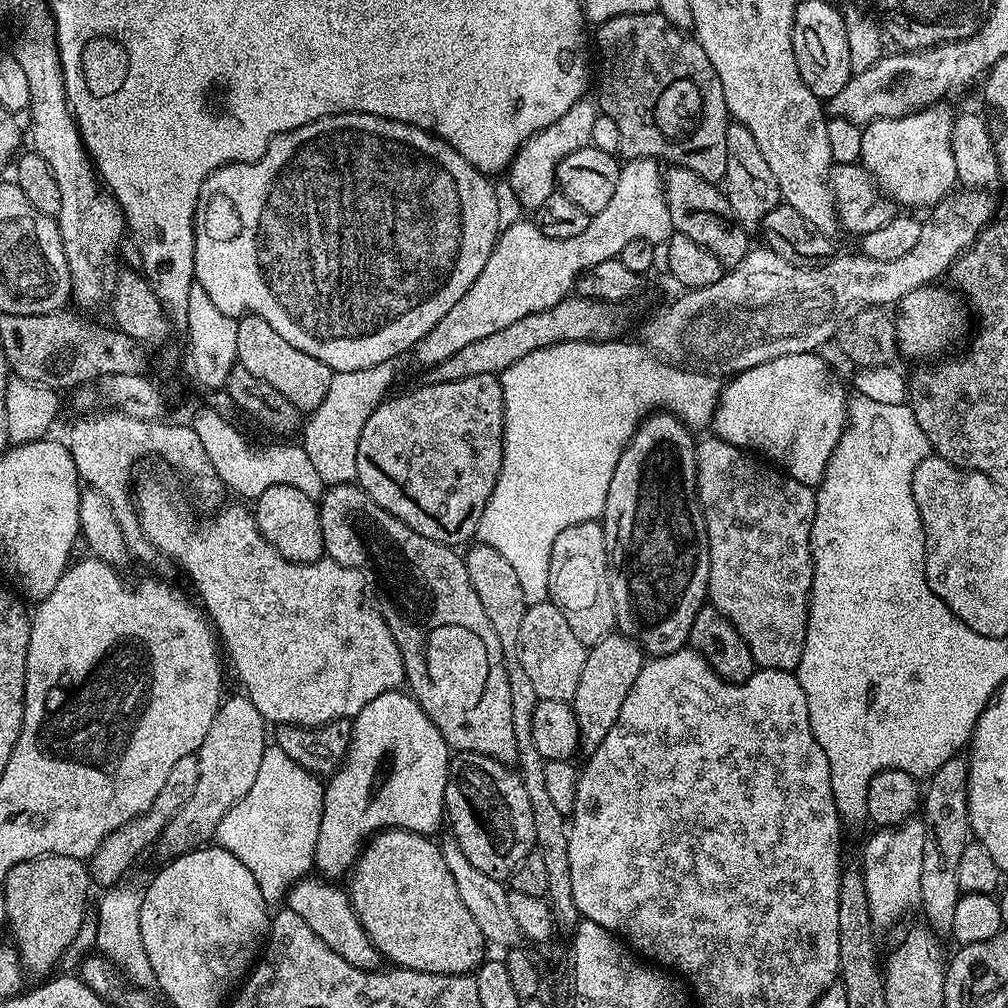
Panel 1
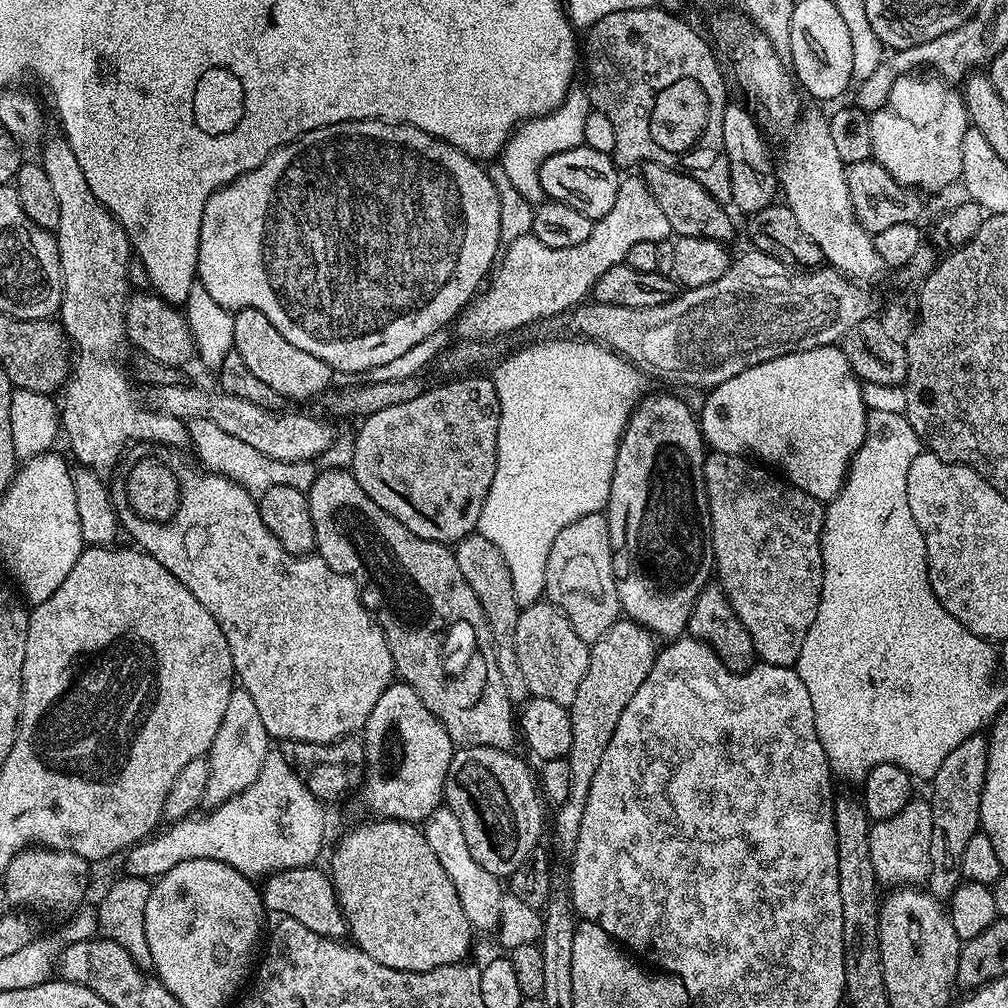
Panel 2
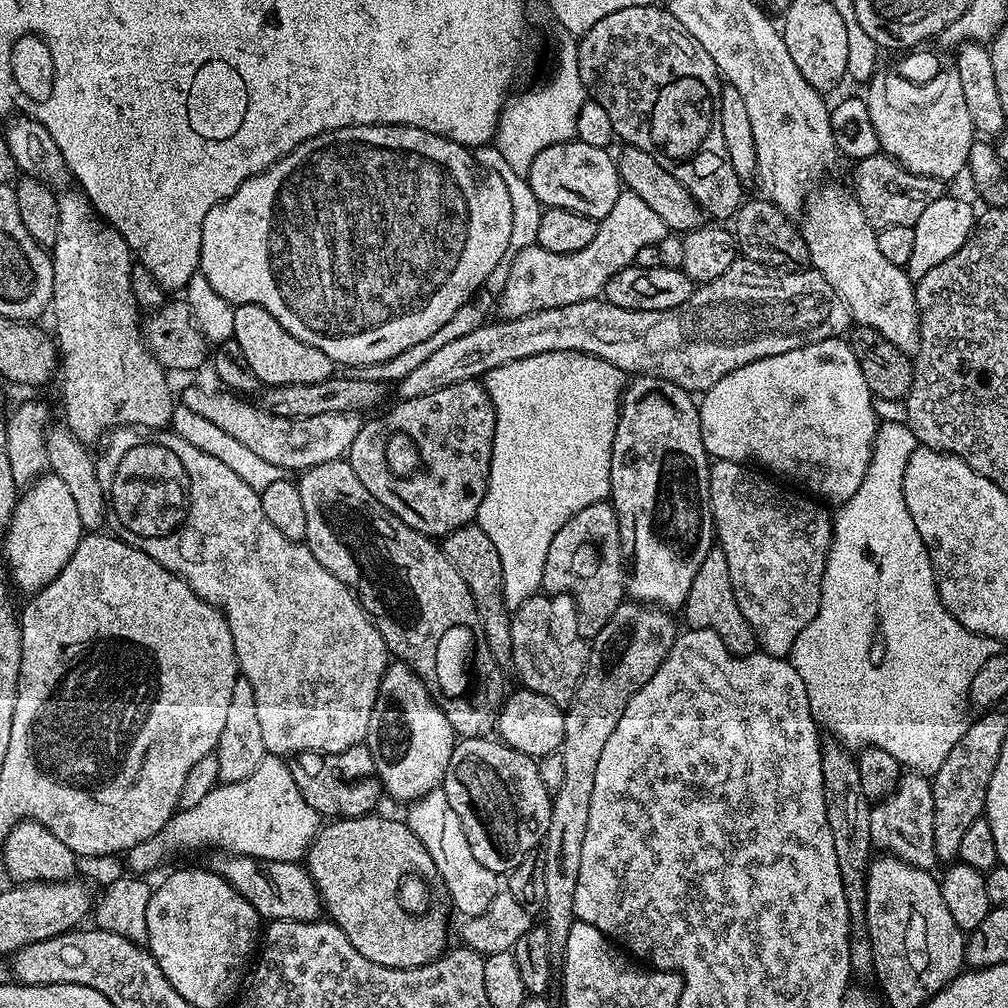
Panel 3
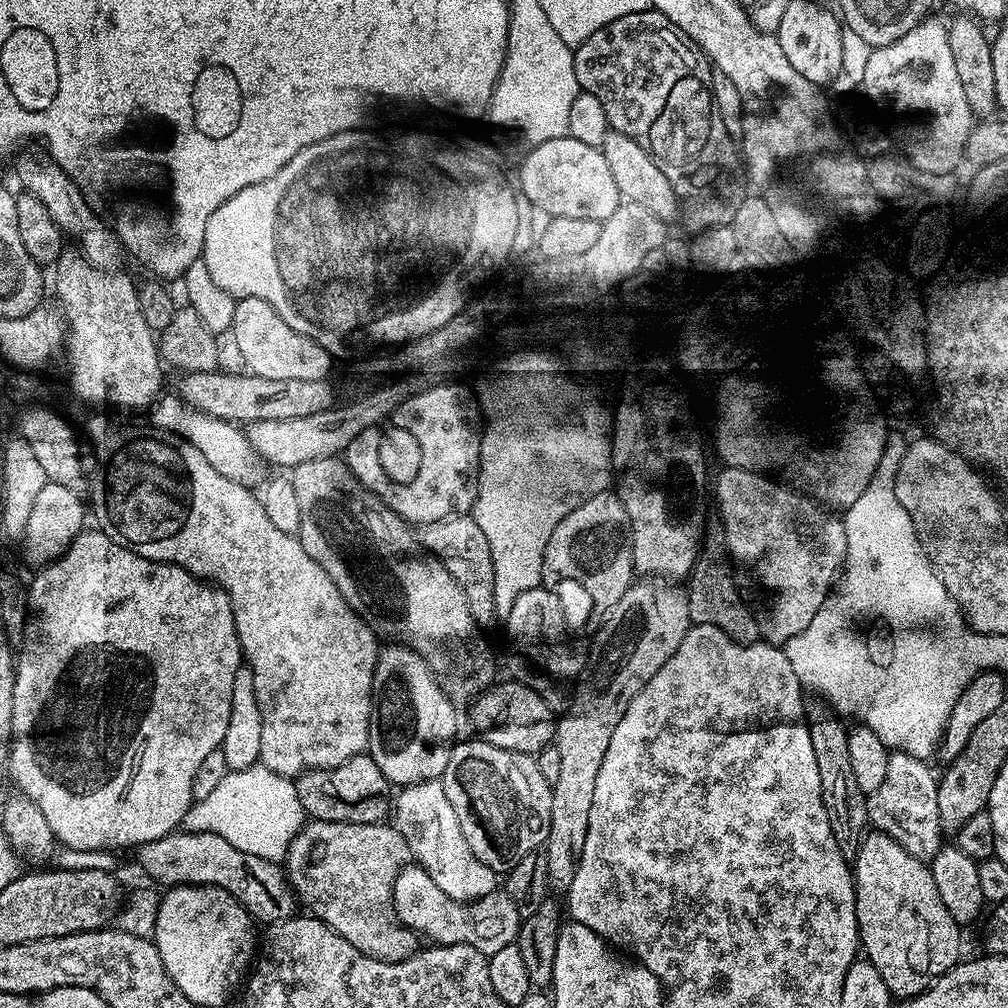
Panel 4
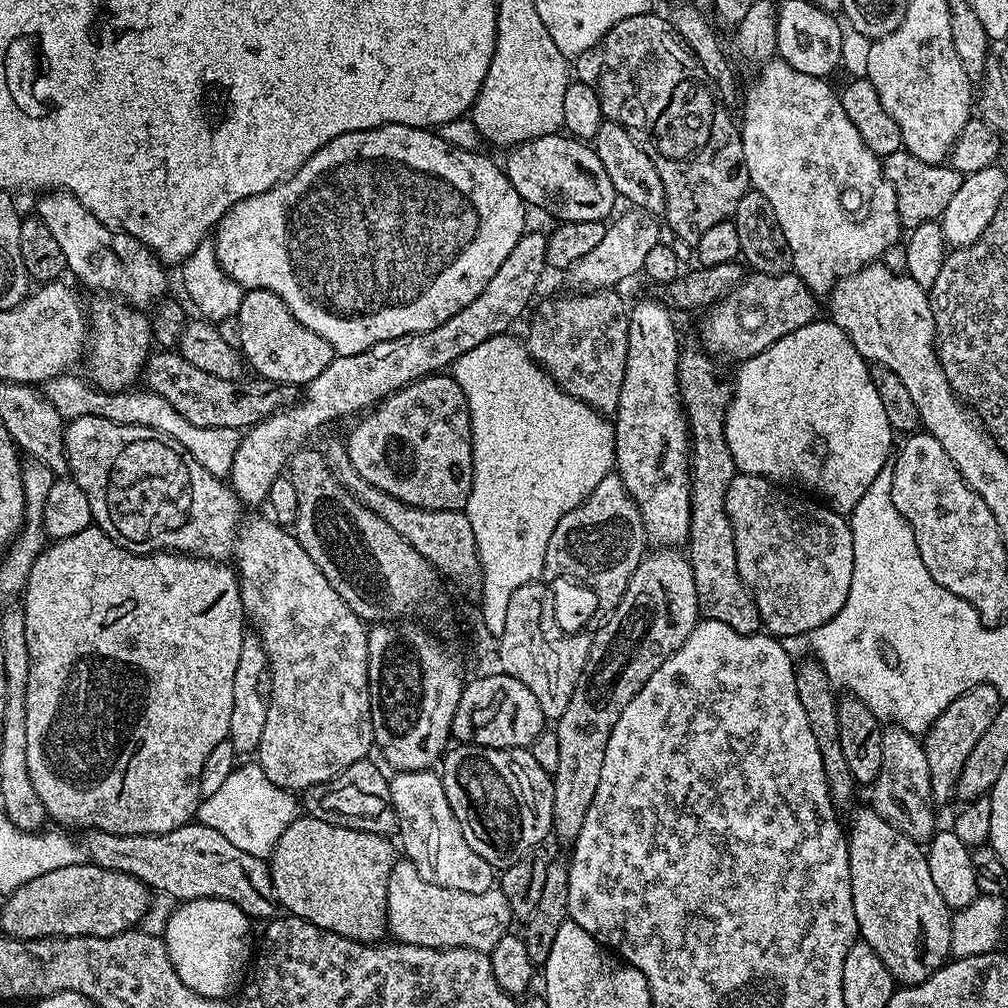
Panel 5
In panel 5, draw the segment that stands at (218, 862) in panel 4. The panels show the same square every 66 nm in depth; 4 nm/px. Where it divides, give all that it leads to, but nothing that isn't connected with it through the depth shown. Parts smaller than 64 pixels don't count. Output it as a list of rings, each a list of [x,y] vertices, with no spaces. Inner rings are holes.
[[[193,822],[166,834],[106,834],[89,831],[82,847],[93,864],[118,870],[140,880],[153,893],[165,892],[176,902],[198,898],[222,898],[234,902],[249,918],[277,915],[278,905],[269,861],[262,856],[238,850],[218,830]]]

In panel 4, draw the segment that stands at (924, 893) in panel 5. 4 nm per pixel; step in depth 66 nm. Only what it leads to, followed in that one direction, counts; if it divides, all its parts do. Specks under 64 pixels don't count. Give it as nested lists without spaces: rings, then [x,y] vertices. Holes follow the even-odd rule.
[[[872,830],[865,835],[864,841],[860,843],[860,849],[856,851],[854,857],[854,883],[856,886],[856,925],[860,931],[859,947],[862,949],[863,955],[874,966],[874,970],[878,970],[878,975],[882,977],[882,982],[886,982],[886,990],[890,990],[893,998],[907,1000],[910,996],[922,994],[942,974],[946,974],[953,966],[960,963],[962,959],[962,953],[960,953],[961,925],[956,924],[954,918],[950,918],[950,910],[946,910],[945,904],[942,903],[942,898],[938,898],[938,886],[934,886],[931,867],[925,861],[914,858],[914,854],[906,854],[906,850],[902,850],[902,846],[898,846],[898,842],[894,842],[894,838]]]

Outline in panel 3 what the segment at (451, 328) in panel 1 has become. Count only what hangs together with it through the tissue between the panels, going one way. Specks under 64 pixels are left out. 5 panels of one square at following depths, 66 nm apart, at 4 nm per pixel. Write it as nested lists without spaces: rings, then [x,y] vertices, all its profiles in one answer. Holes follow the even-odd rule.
[[[621,191],[614,210],[599,221],[594,242],[586,250],[574,254],[554,254],[534,243],[522,249],[513,259],[510,278],[506,288],[498,297],[498,312],[505,320],[522,318],[538,310],[550,310],[550,306],[570,306],[570,302],[597,299],[603,293],[606,282],[618,274],[618,270],[636,263],[638,250],[642,246],[659,245],[666,234],[662,218],[638,198],[638,194]]]

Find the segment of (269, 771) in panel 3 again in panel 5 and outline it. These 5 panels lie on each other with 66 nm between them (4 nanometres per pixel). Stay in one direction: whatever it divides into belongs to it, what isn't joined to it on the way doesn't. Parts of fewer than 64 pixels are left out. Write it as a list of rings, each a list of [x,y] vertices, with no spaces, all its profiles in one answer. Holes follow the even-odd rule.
[[[252,762],[241,763],[215,794],[203,797],[196,808],[195,819],[210,826],[210,830],[218,830],[218,834],[223,834],[229,842],[234,842],[238,850],[268,858],[271,857],[278,838],[282,838],[286,826],[294,823],[297,815],[297,797],[287,788],[274,786],[274,782],[266,778],[259,763]]]

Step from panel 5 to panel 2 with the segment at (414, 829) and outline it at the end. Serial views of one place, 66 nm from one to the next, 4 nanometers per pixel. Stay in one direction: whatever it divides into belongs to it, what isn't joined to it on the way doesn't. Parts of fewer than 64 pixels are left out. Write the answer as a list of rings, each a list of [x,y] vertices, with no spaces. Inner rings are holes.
[[[448,807],[436,808],[423,821],[422,827],[426,842],[430,842],[438,862],[442,862],[442,870],[450,874],[450,882],[454,882],[454,890],[458,890],[458,902],[462,902],[462,910],[466,910],[466,918],[470,918],[473,929],[477,933],[495,933],[500,927],[501,877],[490,874],[490,870],[482,870],[482,866],[474,862],[470,846],[466,846],[466,834],[462,834],[462,825]]]

